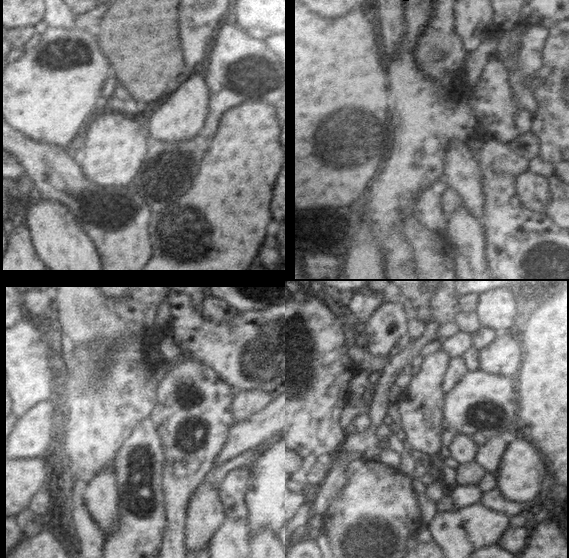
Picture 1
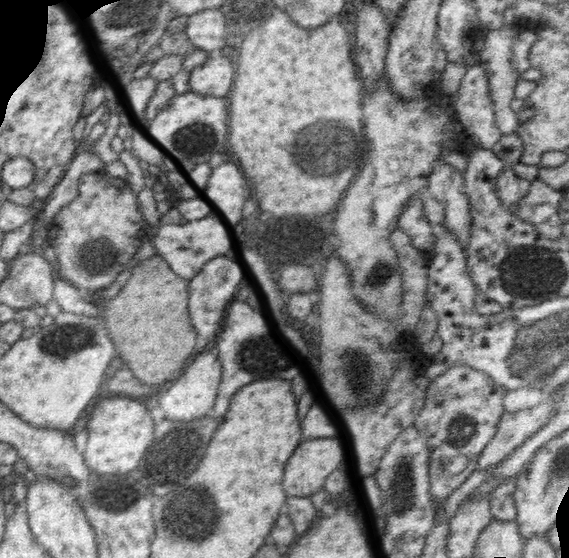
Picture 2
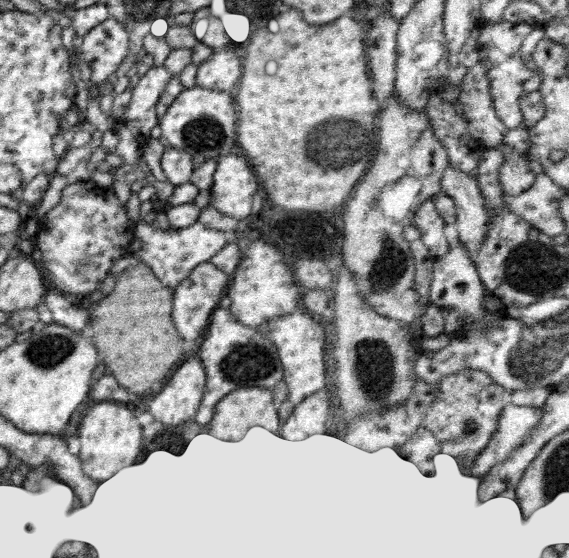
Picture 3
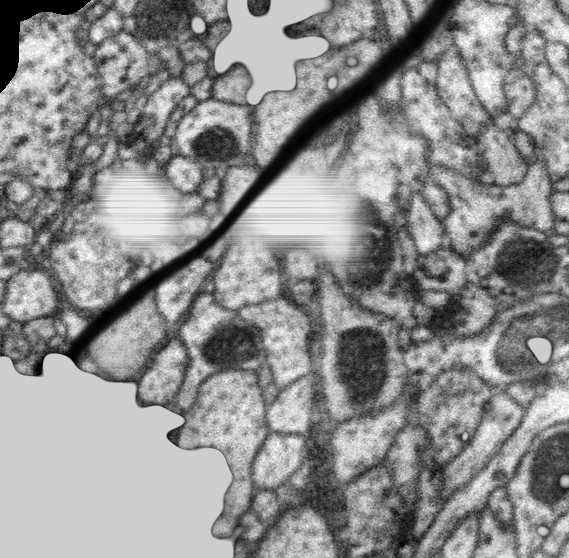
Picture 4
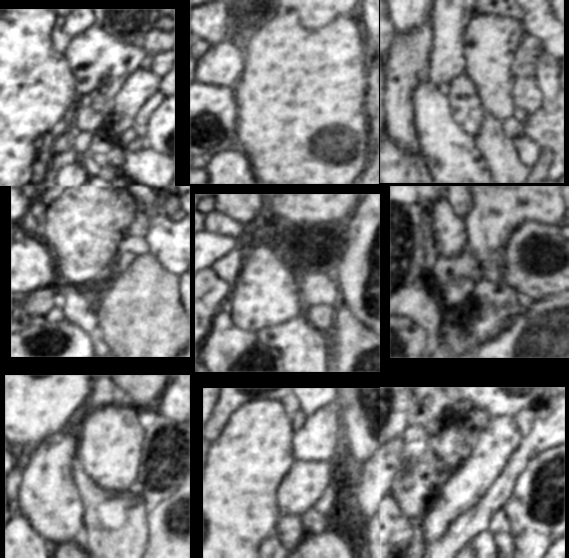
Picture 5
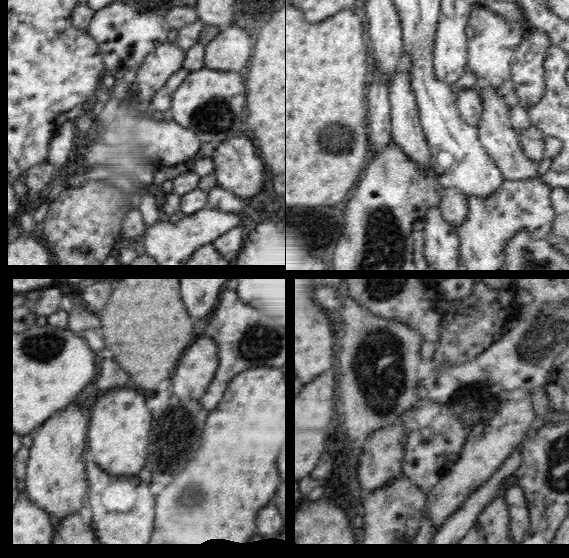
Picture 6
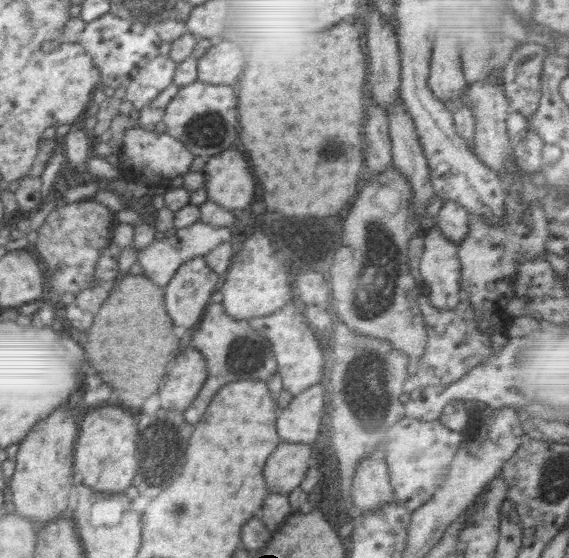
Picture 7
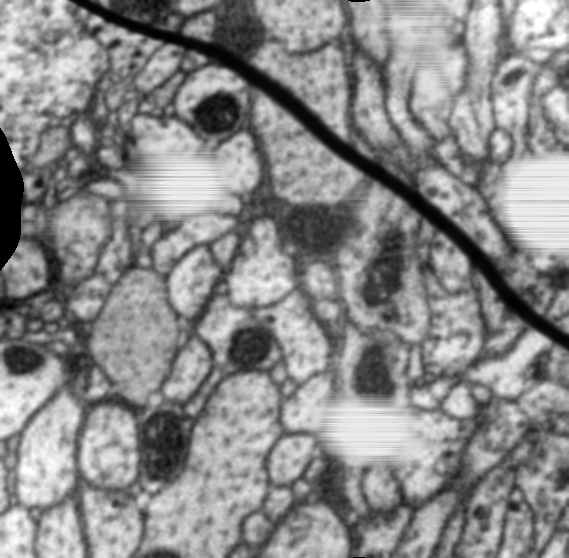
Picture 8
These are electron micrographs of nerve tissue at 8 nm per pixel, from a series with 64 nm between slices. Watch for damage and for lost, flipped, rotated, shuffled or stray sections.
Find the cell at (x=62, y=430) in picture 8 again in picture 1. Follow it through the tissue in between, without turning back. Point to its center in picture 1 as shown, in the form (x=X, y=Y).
(x=62, y=245)

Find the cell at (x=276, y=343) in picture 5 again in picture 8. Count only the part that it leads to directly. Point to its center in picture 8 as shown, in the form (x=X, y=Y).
(x=307, y=351)

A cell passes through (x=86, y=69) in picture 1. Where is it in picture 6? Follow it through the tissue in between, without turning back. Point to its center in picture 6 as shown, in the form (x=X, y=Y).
(x=30, y=376)

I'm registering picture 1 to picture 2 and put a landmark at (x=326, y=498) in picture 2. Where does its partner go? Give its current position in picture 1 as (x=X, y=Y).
(x=28, y=515)

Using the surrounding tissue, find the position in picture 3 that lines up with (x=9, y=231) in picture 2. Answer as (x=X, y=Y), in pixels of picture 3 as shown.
(x=0, y=236)

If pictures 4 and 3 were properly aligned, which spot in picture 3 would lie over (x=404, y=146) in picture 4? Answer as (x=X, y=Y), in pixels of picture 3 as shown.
(x=422, y=163)

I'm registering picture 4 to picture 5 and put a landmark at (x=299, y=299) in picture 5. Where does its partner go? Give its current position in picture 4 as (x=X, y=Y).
(x=280, y=278)

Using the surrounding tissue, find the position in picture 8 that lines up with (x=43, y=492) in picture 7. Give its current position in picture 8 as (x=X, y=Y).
(x=47, y=486)

